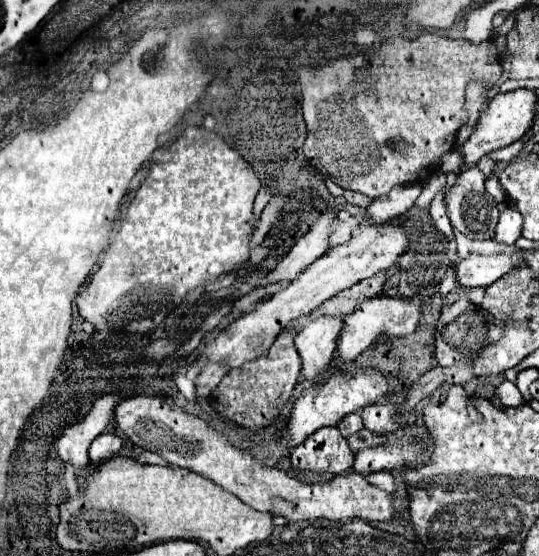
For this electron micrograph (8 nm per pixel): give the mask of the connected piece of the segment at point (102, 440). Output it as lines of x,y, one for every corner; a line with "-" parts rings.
109,431
101,433
101,435
91,443
91,447
89,447
89,459
91,459
91,463
99,465
101,461
107,461
109,457
113,457
113,455
119,453
121,445
123,445
123,439
117,437
115,433
109,433

